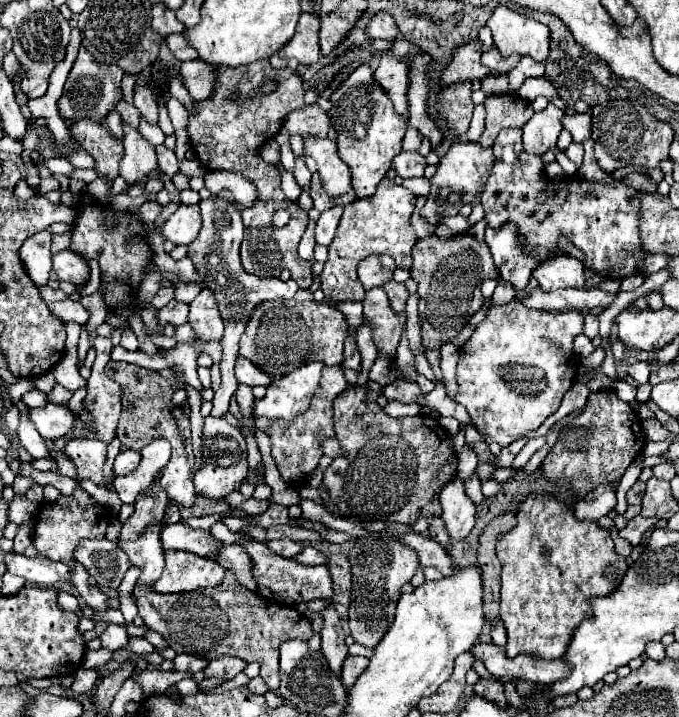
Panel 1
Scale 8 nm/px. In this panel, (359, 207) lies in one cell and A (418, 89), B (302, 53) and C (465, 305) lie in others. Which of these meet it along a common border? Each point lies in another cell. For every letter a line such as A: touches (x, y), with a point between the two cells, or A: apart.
A: apart
B: apart
C: touches (411, 254)

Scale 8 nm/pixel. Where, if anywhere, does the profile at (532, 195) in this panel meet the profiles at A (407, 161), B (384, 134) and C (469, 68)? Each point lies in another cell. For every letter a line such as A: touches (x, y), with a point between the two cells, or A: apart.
A: apart
B: apart
C: apart

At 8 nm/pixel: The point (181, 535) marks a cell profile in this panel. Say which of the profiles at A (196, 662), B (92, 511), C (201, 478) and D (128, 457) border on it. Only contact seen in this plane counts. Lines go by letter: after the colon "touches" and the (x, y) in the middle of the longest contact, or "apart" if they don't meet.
A: apart
B: apart
C: apart
D: apart

